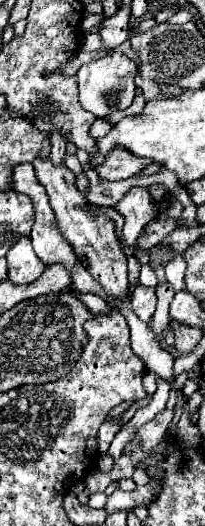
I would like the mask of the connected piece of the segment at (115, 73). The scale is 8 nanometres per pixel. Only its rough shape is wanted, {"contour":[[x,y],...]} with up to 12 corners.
{"contour":[[120,52],[76,74],[82,108],[98,118],[126,110],[136,64]]}

